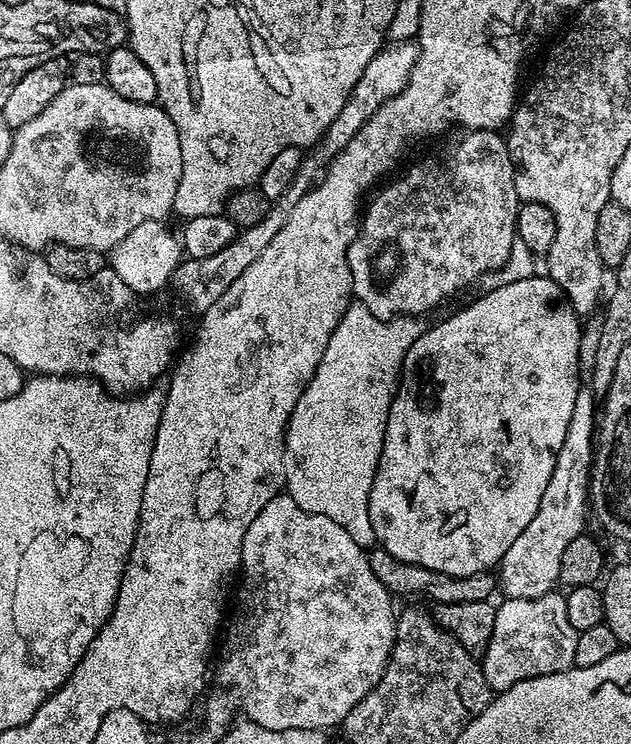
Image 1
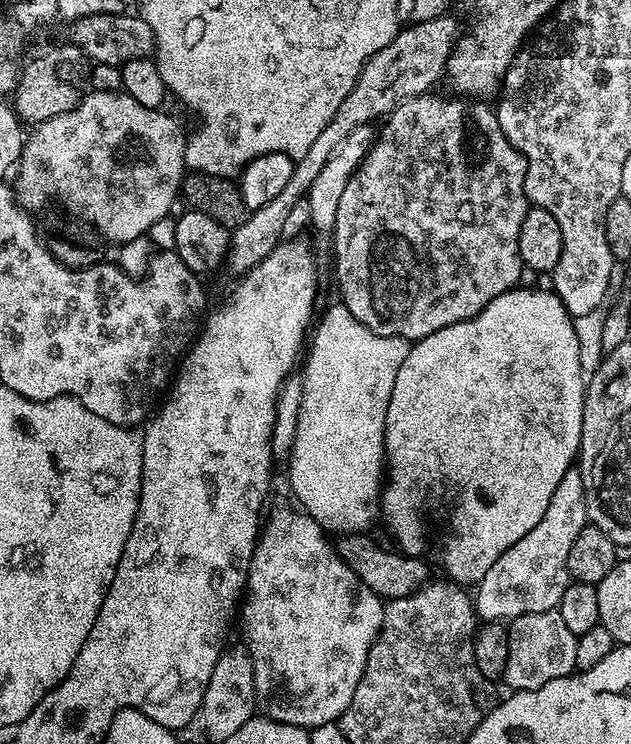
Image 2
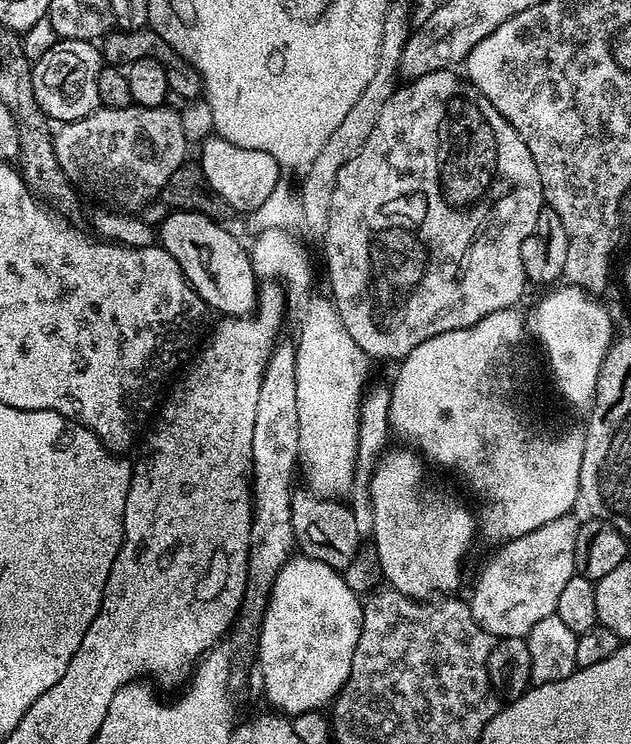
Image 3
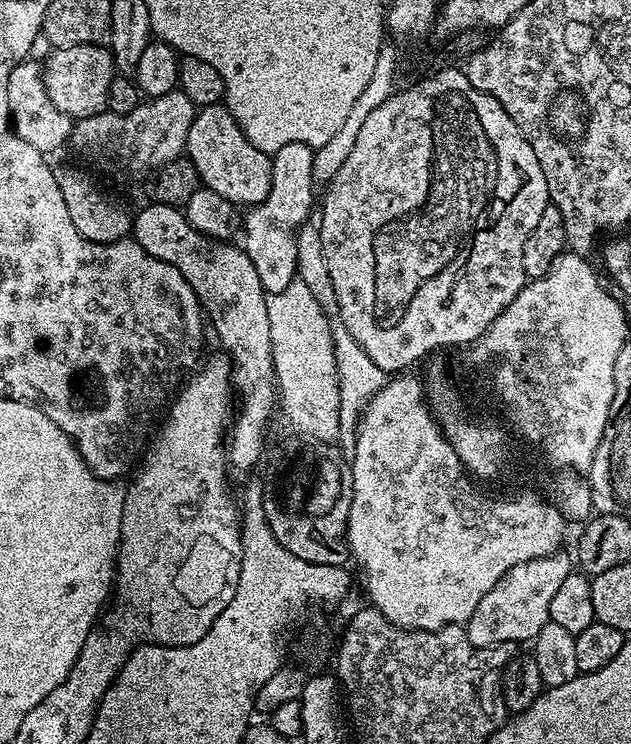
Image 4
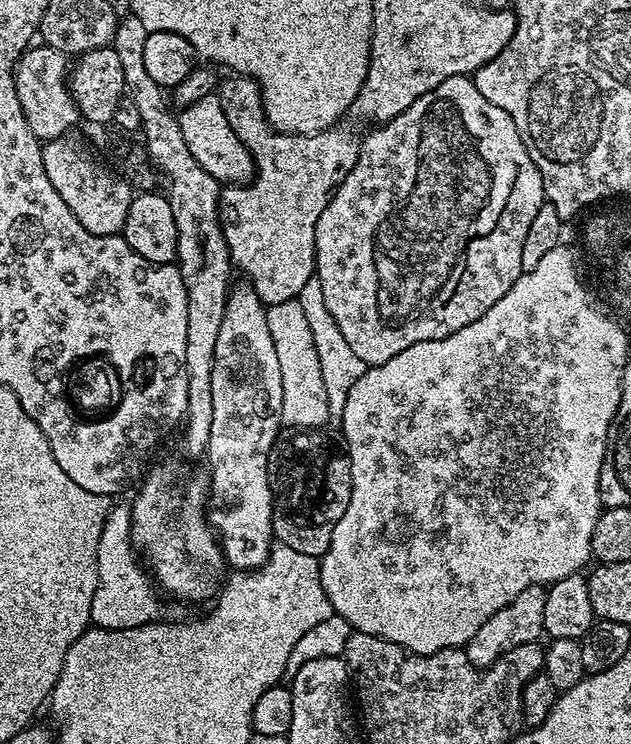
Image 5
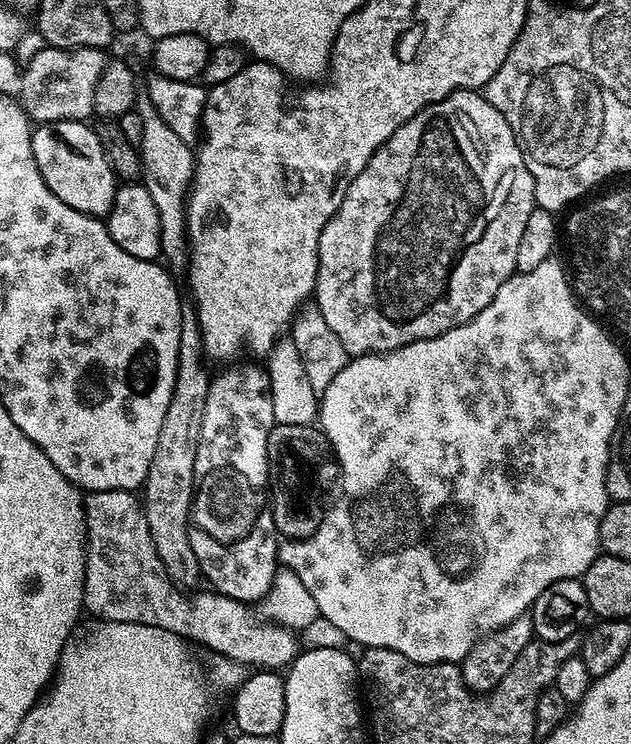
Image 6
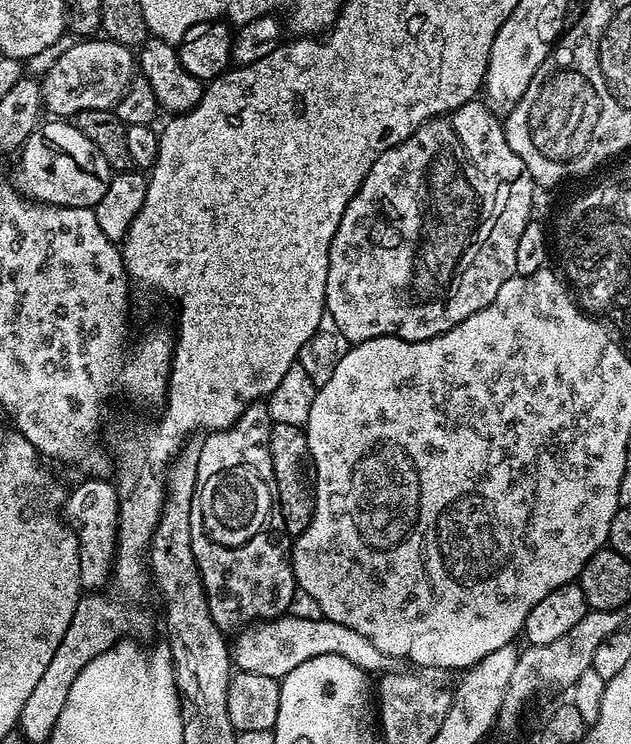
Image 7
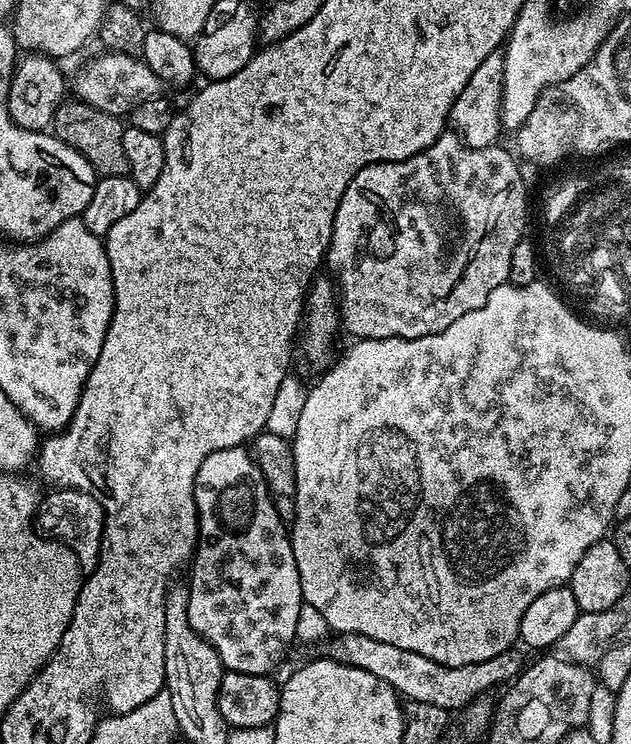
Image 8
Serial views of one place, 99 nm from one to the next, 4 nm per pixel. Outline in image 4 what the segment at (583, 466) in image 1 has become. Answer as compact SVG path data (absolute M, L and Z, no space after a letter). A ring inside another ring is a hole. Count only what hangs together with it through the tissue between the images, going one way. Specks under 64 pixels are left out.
M564 554L534 558L514 566L490 590L486 590L482 602L468 619L466 631L476 648L489 648L492 644L516 644L520 640L535 641L542 626L550 623L550 598L562 586L562 582L574 571L574 564Z

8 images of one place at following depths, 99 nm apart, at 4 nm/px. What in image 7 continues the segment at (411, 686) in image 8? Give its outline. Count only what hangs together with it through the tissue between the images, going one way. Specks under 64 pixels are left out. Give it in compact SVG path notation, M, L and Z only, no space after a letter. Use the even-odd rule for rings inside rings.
M285 614L275 616L273 620L253 622L239 633L236 644L231 645L232 663L239 671L250 674L266 674L266 678L283 681L294 666L302 666L302 662L310 662L310 658L318 658L321 654L338 654L338 658L346 658L346 662L354 662L361 670L369 674L383 674L393 671L398 661L394 656L382 654L374 642L358 630L350 630L350 626L342 626L342 622L314 618L302 618Z

